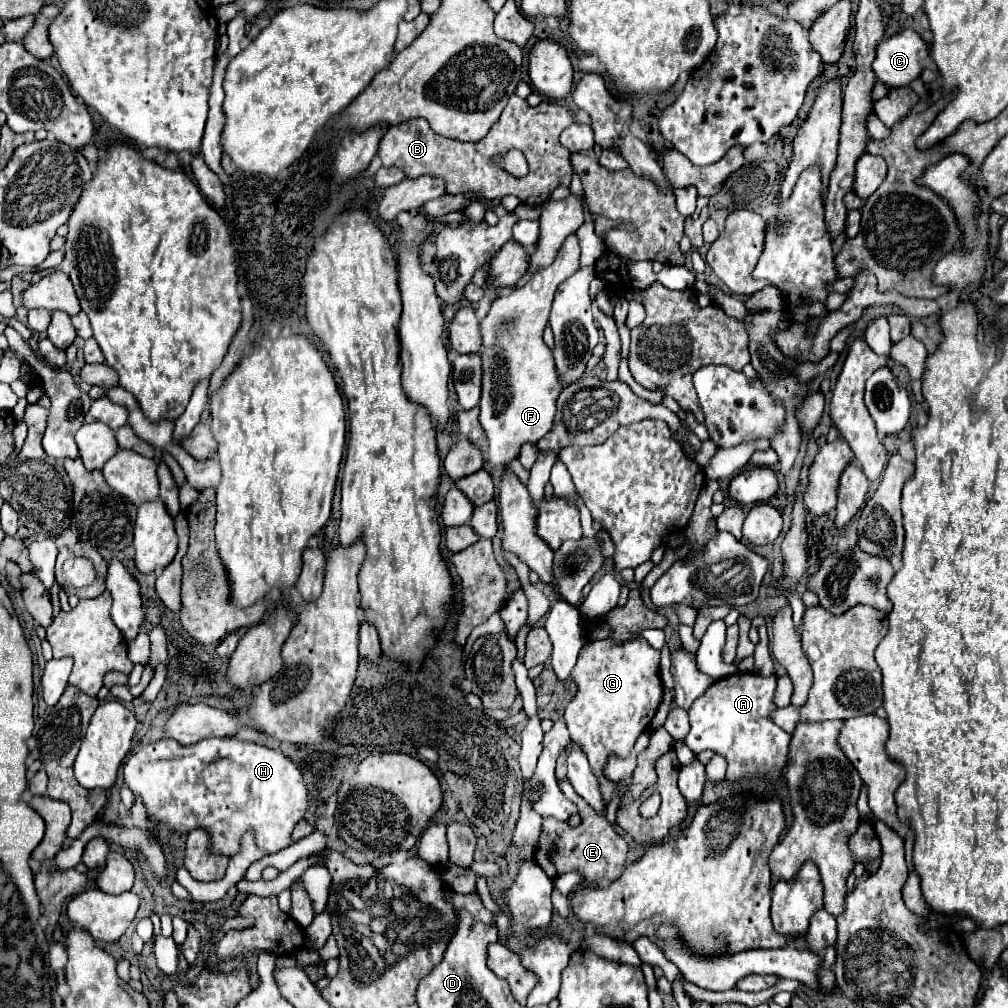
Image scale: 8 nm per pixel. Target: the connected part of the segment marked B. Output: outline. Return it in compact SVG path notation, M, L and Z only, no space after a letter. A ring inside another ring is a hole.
M513 93L499 121L477 143L439 137L427 121L415 119L389 127L385 131L385 139L381 137L379 143L379 157L383 161L383 167L403 169L405 177L409 179L415 179L419 175L441 177L445 181L445 191L451 195L475 193L487 197L489 201L497 201L505 195L515 195L521 199L521 203L543 205L557 187L569 187L571 183L571 153L563 149L563 145L559 145L559 133L573 121L573 115L559 103L543 101L537 107L531 107L525 99ZM511 149L519 149L527 157L529 173L525 177L515 179L495 163L495 157L501 157Z

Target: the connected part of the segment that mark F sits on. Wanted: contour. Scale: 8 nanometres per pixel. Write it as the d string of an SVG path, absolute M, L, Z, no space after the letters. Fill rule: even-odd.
M571 235L565 239L563 247L559 249L559 255L553 261L553 265L537 271L523 287L513 287L509 291L503 291L493 301L489 313L481 321L483 393L481 393L481 403L479 403L479 407L481 407L479 421L481 421L487 441L489 441L489 449L485 453L485 461L487 461L489 469L503 467L507 461L517 459L523 443L527 443L527 441L537 443L553 427L555 405L557 405L561 387L559 387L557 373L555 373L555 357L551 357L551 349L543 341L543 331L549 323L549 309L551 309L555 289L559 287L561 281L571 277L577 269L579 269L579 243L577 243L577 237Z

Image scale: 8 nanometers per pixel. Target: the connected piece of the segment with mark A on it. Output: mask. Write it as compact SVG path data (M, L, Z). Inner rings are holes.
M735 673L715 681L689 709L691 731L685 737L685 745L693 753L711 749L723 755L729 763L727 781L737 783L741 779L765 779L779 781L785 765L791 735L779 729L771 721L777 705L773 701L777 689L777 675L763 677L755 673Z

